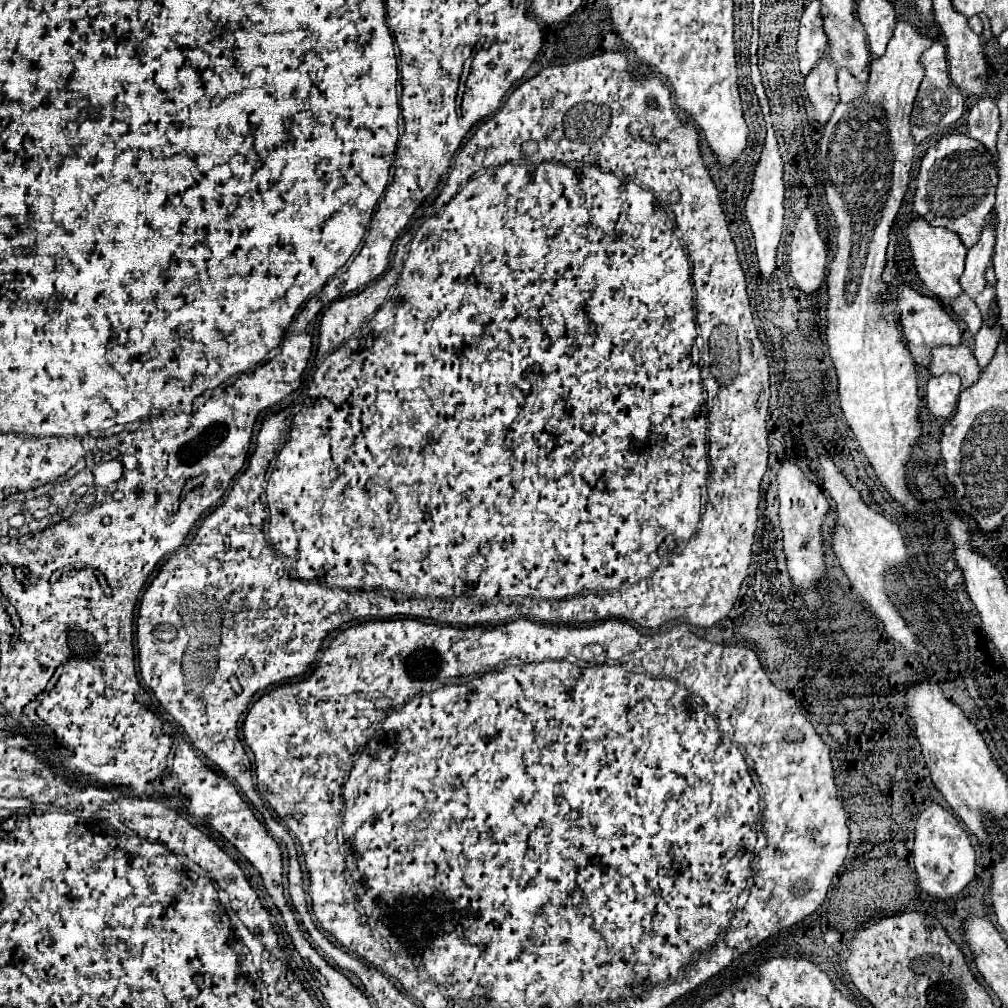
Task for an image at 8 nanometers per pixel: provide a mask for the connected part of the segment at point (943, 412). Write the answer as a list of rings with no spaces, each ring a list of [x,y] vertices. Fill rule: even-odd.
[[[941,375],[931,377],[927,383],[927,407],[937,419],[949,419],[957,397],[961,393],[961,381],[957,375]]]

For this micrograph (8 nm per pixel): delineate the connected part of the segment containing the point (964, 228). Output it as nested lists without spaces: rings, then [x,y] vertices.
[[[945,135],[929,147],[921,161],[917,189],[915,189],[915,211],[933,227],[945,227],[959,235],[961,243],[971,249],[981,235],[981,225],[995,205],[997,169],[995,159],[987,155],[985,147],[967,135]]]

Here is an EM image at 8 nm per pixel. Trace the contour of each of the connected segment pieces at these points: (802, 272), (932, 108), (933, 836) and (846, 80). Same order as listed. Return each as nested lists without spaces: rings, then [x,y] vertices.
[[[805,211],[791,233],[789,271],[801,291],[815,293],[825,279],[825,267],[827,247],[817,233],[815,217],[811,211]]]
[[[935,41],[923,55],[921,55],[921,65],[925,69],[925,77],[921,81],[921,87],[915,97],[915,105],[911,111],[911,135],[915,143],[925,143],[935,137],[939,137],[941,131],[947,127],[955,125],[961,115],[963,115],[963,95],[955,83],[949,79],[949,67],[947,67],[947,57],[945,57],[945,47],[941,41]]]
[[[931,805],[919,815],[911,853],[919,877],[919,887],[931,897],[957,897],[963,891],[963,887],[975,877],[975,851],[971,847],[969,835],[961,829],[957,817],[941,805]]]
[[[847,69],[837,71],[837,85],[839,85],[839,95],[841,95],[843,103],[849,103],[849,101],[861,97],[865,91],[865,85],[861,81],[857,81]]]

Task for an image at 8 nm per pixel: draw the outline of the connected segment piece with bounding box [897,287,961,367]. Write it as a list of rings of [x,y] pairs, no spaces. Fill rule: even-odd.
[[[903,287],[903,289],[897,289],[897,305],[899,305],[899,321],[903,327],[903,335],[905,335],[907,347],[913,355],[913,361],[917,365],[923,365],[923,367],[929,365],[933,347],[961,343],[959,325],[949,317],[949,313],[943,309],[943,305],[937,299],[921,295],[911,287]]]

